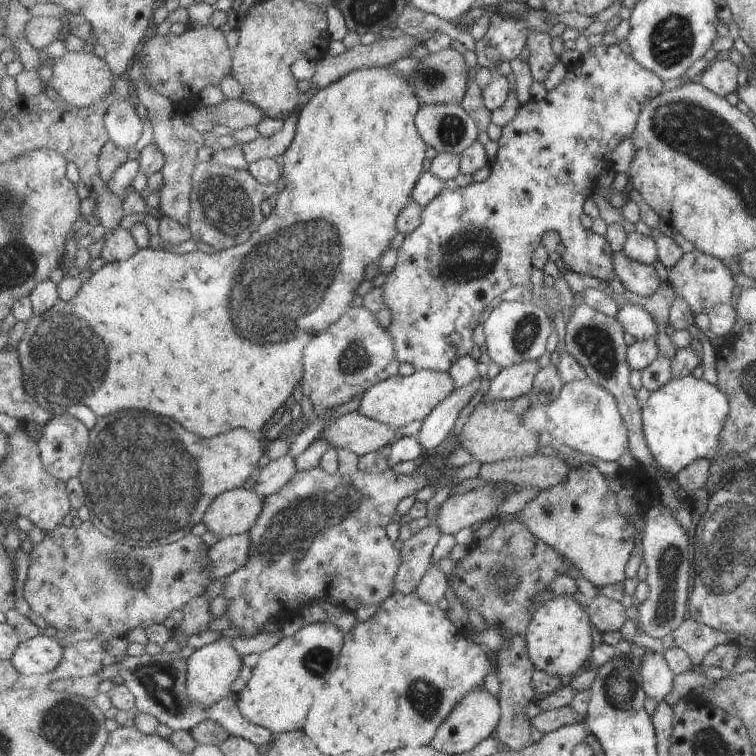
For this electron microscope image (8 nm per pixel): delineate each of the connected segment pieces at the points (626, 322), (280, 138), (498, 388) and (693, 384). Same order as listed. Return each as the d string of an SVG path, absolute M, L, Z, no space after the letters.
M622 305L616 316L623 326L624 332L630 333L638 341L654 339L658 329L652 315L648 314L640 305Z
M303 108L297 110L287 121L284 130L271 137L262 137L251 143L243 145L247 159L253 165L262 159L275 159L285 155L294 140L299 129L299 120Z
M528 361L503 368L495 379L490 379L486 394L487 400L507 401L522 395L531 394L532 381L538 371L537 361Z
M692 375L670 380L641 404L643 433L661 471L678 474L697 459L711 456L721 440L729 402L716 385Z

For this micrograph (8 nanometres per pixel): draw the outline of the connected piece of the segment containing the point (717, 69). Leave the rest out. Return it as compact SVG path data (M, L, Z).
M729 58L717 61L714 65L708 67L702 72L700 82L704 85L704 88L725 98L739 87L736 76L738 76L738 66Z

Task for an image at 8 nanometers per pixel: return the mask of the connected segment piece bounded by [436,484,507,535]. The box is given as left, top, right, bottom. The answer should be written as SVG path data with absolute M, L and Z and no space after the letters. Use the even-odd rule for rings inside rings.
M489 487L470 491L469 493L454 494L441 506L437 517L437 525L443 534L459 533L472 524L495 517L496 507L507 493Z

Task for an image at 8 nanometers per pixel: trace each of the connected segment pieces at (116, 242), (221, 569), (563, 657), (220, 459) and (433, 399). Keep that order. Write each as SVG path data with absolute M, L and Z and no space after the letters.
M119 226L117 229L107 230L105 247L101 254L108 263L115 263L136 256L140 249L130 229Z
M234 535L219 540L209 550L205 572L213 580L222 580L241 569L250 558L251 535Z
M556 597L545 602L538 610L535 617L531 620L531 626L528 629L526 641L527 654L531 662L535 665L536 673L550 674L558 676L565 681L570 680L581 673L584 668L584 662L588 660L592 647L592 628L590 628L589 616L574 599L574 597Z
M116 412L98 418L92 431L90 450L80 476L66 482L72 507L78 510L82 505L90 506L96 510L96 518L100 518L100 526L104 526L108 534L126 538L130 546L141 549L171 545L190 535L221 494L242 489L264 456L264 440L251 430L231 430L207 439L188 432L174 418L152 412Z
M419 369L413 375L396 375L379 382L363 396L359 411L371 419L388 423L398 431L412 423L424 422L456 389L455 378L448 371Z

